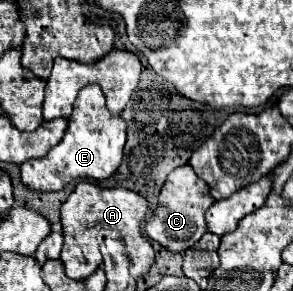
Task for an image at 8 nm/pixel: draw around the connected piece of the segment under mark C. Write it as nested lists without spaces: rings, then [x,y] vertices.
[[[190,164],[180,166],[168,174],[158,200],[160,200],[160,204],[158,204],[152,220],[148,220],[148,224],[146,224],[146,234],[150,240],[160,242],[162,246],[166,246],[172,252],[184,252],[186,248],[190,248],[194,242],[198,242],[204,236],[204,232],[206,232],[204,214],[212,206],[214,200],[208,192],[208,186],[204,184],[204,180],[200,180],[192,172]]]

